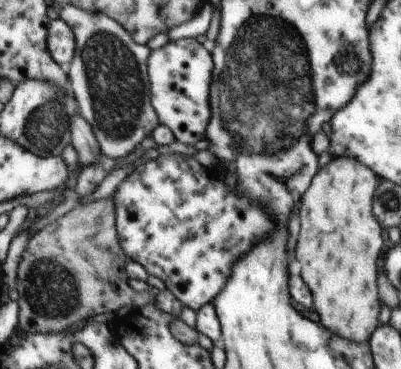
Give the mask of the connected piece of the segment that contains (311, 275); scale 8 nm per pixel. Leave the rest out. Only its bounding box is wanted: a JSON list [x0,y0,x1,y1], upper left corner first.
[296,157,384,344]

